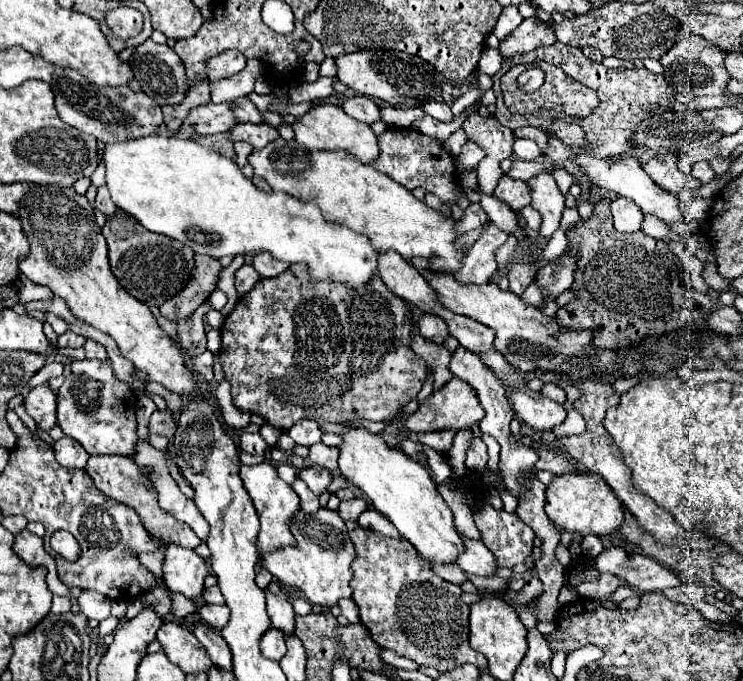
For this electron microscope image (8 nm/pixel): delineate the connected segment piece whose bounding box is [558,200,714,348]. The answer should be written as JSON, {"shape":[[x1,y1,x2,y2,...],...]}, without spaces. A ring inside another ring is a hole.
{"shape":[[610,200,598,202,592,218,586,222,578,222,576,226,578,226,576,232,568,234,570,246,578,246,580,250,580,260,578,260,578,268,574,272,574,284,572,284,576,292,576,300,558,310,558,322,564,324,566,328,594,330,596,346,622,348,622,346,640,342,648,334,672,332,676,328,684,328,694,322,700,322,714,310,712,298,708,294,696,292,686,286,682,260,672,250,668,250,668,244,664,240,656,240,644,234,642,230,634,234,620,234,618,230,614,230]]}

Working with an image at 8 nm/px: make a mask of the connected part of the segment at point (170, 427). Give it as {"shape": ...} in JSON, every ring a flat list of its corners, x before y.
{"shape":[[156,410,152,414,152,418,150,418,148,428,150,428,150,434,160,434,160,436,172,438,174,430,176,430,176,422,174,422,174,418,172,418,172,414,168,410,164,410,164,412]]}

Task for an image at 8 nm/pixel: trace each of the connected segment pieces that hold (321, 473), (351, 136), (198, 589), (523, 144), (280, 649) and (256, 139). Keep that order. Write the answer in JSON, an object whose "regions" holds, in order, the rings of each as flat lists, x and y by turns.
{"regions":[[[312,466,312,468,306,468,300,472,300,478,308,484,308,488,314,492,314,494,322,494,328,490,330,482,332,482,332,474,326,470,326,468,318,468,318,466]],[[316,104,310,112,306,112,300,122,294,124,296,142,310,148,310,150,346,150,354,158,358,158,362,164,374,164,378,160,380,148,378,138,372,132,368,124,362,124,354,118,350,118,340,106,336,104]],[[164,544,164,580,172,592,180,592,190,600,198,600,204,592,204,578,208,576,206,562,194,552,176,544]],[[516,138,514,154,520,160,536,160,536,158,542,156,542,152,540,152,540,148,534,140,522,140,522,138]],[[270,628,270,630,262,636,262,640,260,640,260,650,262,650,262,654,264,654,266,658,278,662,287,652,284,634,282,634,280,630,276,630,276,628]],[[240,124,240,126,234,126,232,130,228,130,228,134,230,134,232,142,244,140,244,142,250,142,250,146,256,150,268,146,272,140,276,140,280,136,278,130,268,124,258,124,258,126,256,124]]]}

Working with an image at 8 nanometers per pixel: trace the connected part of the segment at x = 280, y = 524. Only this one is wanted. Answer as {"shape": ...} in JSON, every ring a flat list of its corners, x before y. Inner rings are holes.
{"shape":[[268,462,256,464,256,466,240,466,240,478,244,482,246,492,250,494,254,508,260,518,260,532,256,538,256,548,260,554,274,552,286,546,294,546,294,536,290,534,290,522,300,512,300,498,294,494,292,486,286,484,278,474,276,468]]}

